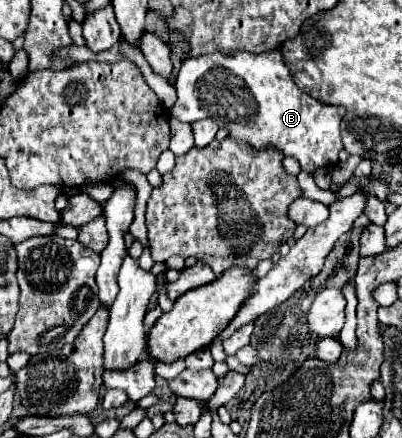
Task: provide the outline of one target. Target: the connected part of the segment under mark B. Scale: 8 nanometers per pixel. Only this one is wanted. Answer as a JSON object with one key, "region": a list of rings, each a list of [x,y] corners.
{"region":[[[280,50],[274,52],[262,52],[262,54],[250,54],[250,52],[212,52],[206,56],[194,56],[188,58],[176,78],[176,92],[178,102],[170,110],[172,116],[176,116],[180,122],[196,122],[202,118],[214,118],[220,128],[228,128],[230,138],[234,140],[246,140],[254,148],[274,146],[284,156],[292,156],[300,162],[302,170],[316,172],[318,168],[338,164],[338,152],[343,148],[340,140],[340,120],[345,116],[343,106],[326,106],[306,92],[302,92],[292,76],[288,66],[284,64],[284,58]]]}

